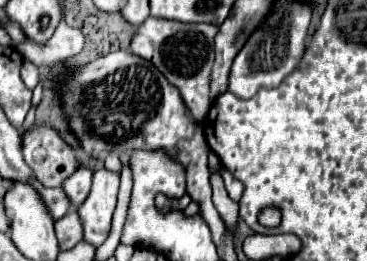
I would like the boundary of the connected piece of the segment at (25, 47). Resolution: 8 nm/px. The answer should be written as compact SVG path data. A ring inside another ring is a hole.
M64 16L54 32L54 36L46 42L46 46L34 46L32 42L22 42L18 44L20 54L30 60L32 64L40 66L40 64L52 64L56 60L64 60L64 58L72 58L76 54L80 54L80 50L84 48L84 34L76 28L70 28L64 22Z

